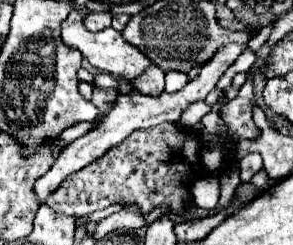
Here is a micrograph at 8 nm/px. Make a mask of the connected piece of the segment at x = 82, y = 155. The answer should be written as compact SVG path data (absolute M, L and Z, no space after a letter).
M230 43L230 45L222 47L222 49L202 67L202 71L198 73L198 77L192 79L192 81L188 81L188 83L186 83L180 91L176 91L176 93L166 93L166 91L164 91L164 93L158 95L158 97L148 97L148 95L138 95L138 93L120 95L118 101L116 101L116 105L114 105L114 109L106 115L106 119L100 123L100 127L88 131L84 137L80 137L80 139L76 139L74 143L70 143L68 147L64 147L64 149L60 151L60 155L56 157L54 165L48 169L48 173L42 175L40 179L36 179L36 183L34 183L34 193L36 193L38 203L46 203L48 195L50 195L70 173L74 173L74 171L86 167L88 163L92 163L94 159L98 159L104 151L108 151L110 147L114 147L116 143L120 143L122 139L126 139L132 131L136 131L136 129L146 129L146 127L154 127L154 125L160 125L160 123L164 123L164 121L176 123L176 121L180 119L182 111L184 111L190 103L204 99L204 97L214 89L214 85L218 83L218 79L222 77L222 73L238 59L238 55L240 55L244 49L246 49L246 45L236 45L236 43Z

